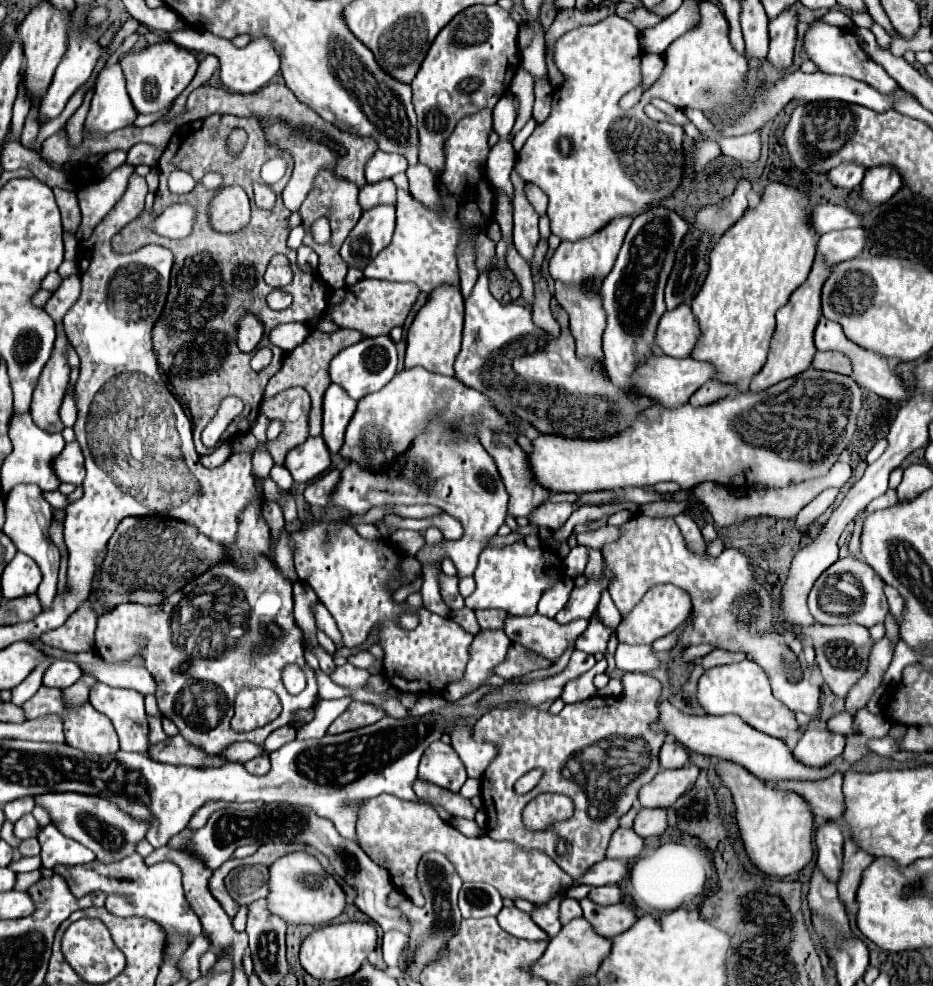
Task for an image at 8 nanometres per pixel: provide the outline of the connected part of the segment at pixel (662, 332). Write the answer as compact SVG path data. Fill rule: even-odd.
M688 303L666 311L656 329L656 345L670 357L688 357L698 339L698 323Z

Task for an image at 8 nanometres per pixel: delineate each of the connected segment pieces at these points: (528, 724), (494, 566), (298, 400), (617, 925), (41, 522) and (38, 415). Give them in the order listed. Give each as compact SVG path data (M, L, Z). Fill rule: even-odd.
M626 673L622 677L622 685L624 691L618 697L594 695L586 701L566 705L558 715L550 715L548 711L540 711L534 707L512 705L512 707L494 707L478 719L476 727L472 729L474 741L486 741L498 747L498 753L488 765L486 775L480 783L480 797L484 801L484 809L488 815L486 825L488 837L496 841L514 841L524 849L540 849L574 879L584 875L588 867L606 857L606 847L612 833L618 829L618 819L636 801L636 791L640 791L644 783L650 783L652 777L660 771L658 751L666 739L666 735L654 735L652 731L648 731L650 723L658 715L662 683L650 673ZM532 769L542 769L544 771L542 779L532 791L528 791L526 795L518 795L514 791L514 783ZM542 793L568 795L576 811L568 821L560 821L542 831L530 831L522 821L522 811L528 801Z
M524 541L504 547L486 547L474 573L476 589L464 599L470 609L502 609L510 615L532 615L544 591L548 591L562 577L562 559L550 549L530 549Z
M292 387L282 395L264 399L260 413L270 419L284 421L284 431L280 433L280 437L266 443L274 465L282 465L286 453L308 439L308 411L310 399L302 387Z
M588 897L580 901L582 909L584 909L584 919L588 923L592 923L592 929L606 937L612 939L614 935L624 933L628 927L632 927L632 923L636 923L636 913L630 905L608 905L608 907L600 907L596 903L592 903Z
M16 485L8 497L6 497L6 523L4 523L4 533L14 541L18 551L30 555L36 565L42 571L42 583L36 591L42 609L52 607L54 597L56 597L56 581L58 581L58 567L60 567L60 553L56 545L48 537L48 527L52 521L52 507L44 501L42 491L36 489L34 485Z
M56 323L54 351L52 351L52 357L48 359L46 367L42 369L42 375L34 389L32 407L30 407L30 413L32 413L32 419L36 421L36 425L48 433L60 433L64 429L58 409L60 409L64 389L68 387L68 379L70 379L66 347L68 347L68 339L66 339L64 327L62 327L62 323Z

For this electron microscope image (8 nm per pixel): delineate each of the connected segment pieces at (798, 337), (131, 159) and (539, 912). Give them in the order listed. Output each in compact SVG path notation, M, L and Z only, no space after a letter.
M820 259L814 261L814 267L808 275L808 279L792 293L790 301L776 313L776 331L772 335L770 351L768 351L768 361L762 367L762 371L752 379L750 391L764 391L784 379L796 377L802 371L806 371L812 363L812 355L816 353L816 347L812 343L812 331L816 329L816 319L820 319L820 289L824 279L830 275L832 267L824 267Z
M132 145L128 149L128 163L130 165L156 165L160 159L160 151L150 145Z
M554 895L550 901L542 905L534 905L532 911L532 921L536 921L538 927L548 933L548 937L556 935L562 927L558 921L558 905L560 905L560 895Z

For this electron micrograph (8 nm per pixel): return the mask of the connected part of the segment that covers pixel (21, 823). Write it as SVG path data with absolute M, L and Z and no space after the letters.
M24 815L22 819L18 819L14 823L14 837L18 839L28 839L28 837L36 837L40 831L40 825L36 823L34 815Z

